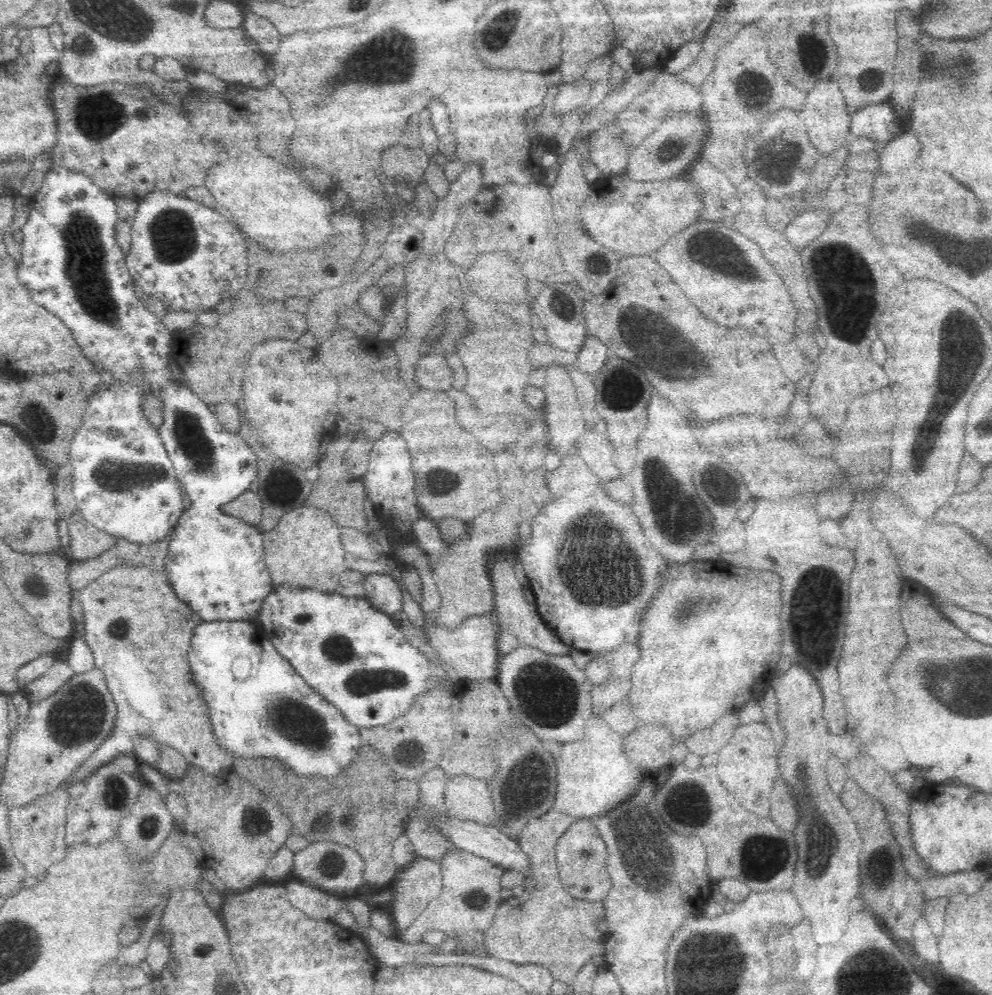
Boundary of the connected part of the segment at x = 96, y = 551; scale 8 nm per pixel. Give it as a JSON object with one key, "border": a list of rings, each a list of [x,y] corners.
{"border":[[[72,520],[70,522],[70,534],[72,534],[70,554],[76,560],[96,558],[116,544],[112,535],[108,536],[102,530],[90,528],[90,524],[84,522],[84,520]]]}

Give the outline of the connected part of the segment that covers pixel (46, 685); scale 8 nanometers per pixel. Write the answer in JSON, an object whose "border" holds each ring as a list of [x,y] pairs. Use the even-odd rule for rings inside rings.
{"border":[[[56,659],[50,670],[40,678],[32,680],[22,690],[22,693],[26,695],[30,702],[38,702],[56,694],[56,691],[60,690],[72,676],[74,676],[72,667],[66,661]]]}

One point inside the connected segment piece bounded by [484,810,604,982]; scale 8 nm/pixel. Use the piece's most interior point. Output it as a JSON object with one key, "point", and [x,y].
{"point":[570,936]}

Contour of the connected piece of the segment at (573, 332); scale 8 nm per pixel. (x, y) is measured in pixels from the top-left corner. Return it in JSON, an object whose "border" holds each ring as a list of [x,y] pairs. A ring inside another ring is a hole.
{"border":[[[542,292],[535,301],[532,308],[548,335],[548,344],[559,352],[578,352],[588,336],[585,314],[576,314],[572,318],[560,316],[550,304],[550,292]]]}

